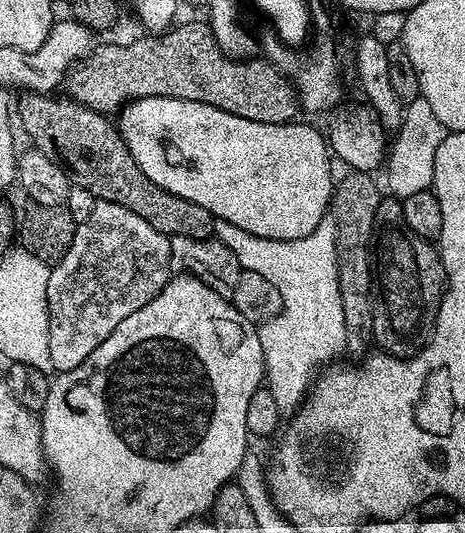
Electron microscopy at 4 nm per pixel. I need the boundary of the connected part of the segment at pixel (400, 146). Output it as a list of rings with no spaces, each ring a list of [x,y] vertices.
[[[423,96],[415,98],[404,108],[397,137],[393,139],[387,158],[388,191],[394,198],[402,199],[428,190],[433,185],[433,161],[436,160],[438,146],[444,141],[447,130]]]

